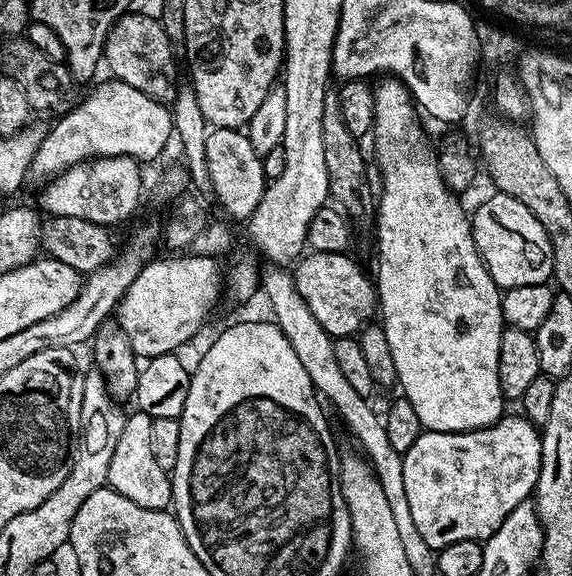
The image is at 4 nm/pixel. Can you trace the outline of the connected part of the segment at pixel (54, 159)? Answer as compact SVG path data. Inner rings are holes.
M117 80L102 82L78 105L61 115L49 131L43 133L42 144L30 165L31 183L45 184L57 178L68 168L92 158L137 158L139 163L150 164L161 159L168 136L175 130L171 107L157 102L152 96Z

